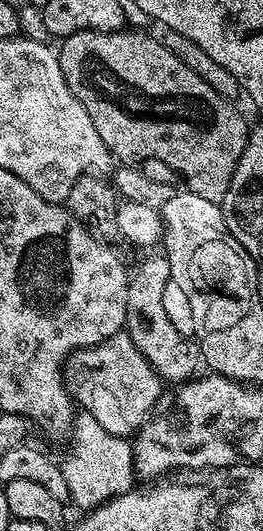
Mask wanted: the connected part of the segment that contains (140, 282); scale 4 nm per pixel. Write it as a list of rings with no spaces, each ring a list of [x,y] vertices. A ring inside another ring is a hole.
[[[162,255],[142,262],[137,271],[135,269],[131,274],[128,289],[125,330],[132,337],[133,344],[140,349],[141,355],[165,382],[182,383],[197,372],[195,370],[201,365],[202,358],[199,344],[178,332],[162,304],[164,289],[171,280],[171,266]]]

